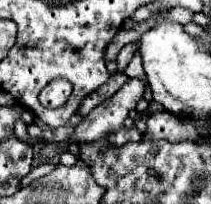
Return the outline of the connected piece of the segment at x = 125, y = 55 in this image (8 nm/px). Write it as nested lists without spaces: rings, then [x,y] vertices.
[[[127,43],[121,51],[119,51],[119,55],[117,55],[117,65],[119,65],[119,73],[125,69],[125,65],[133,59],[133,55],[135,55],[135,51],[137,51],[137,45],[135,43]]]

